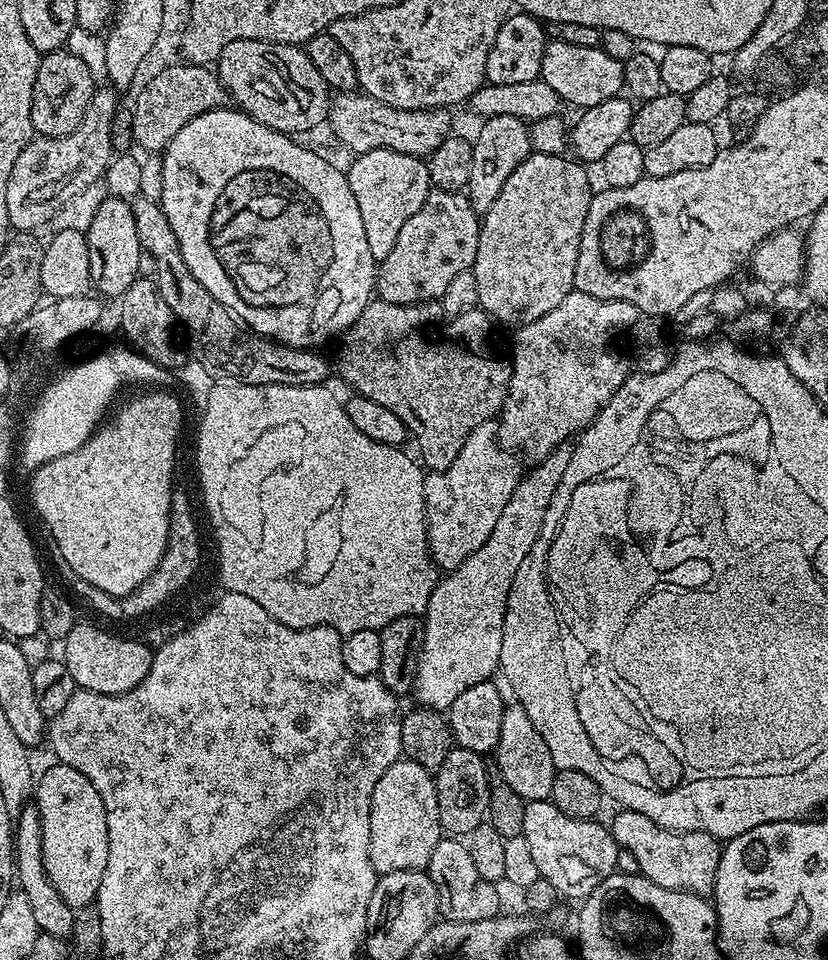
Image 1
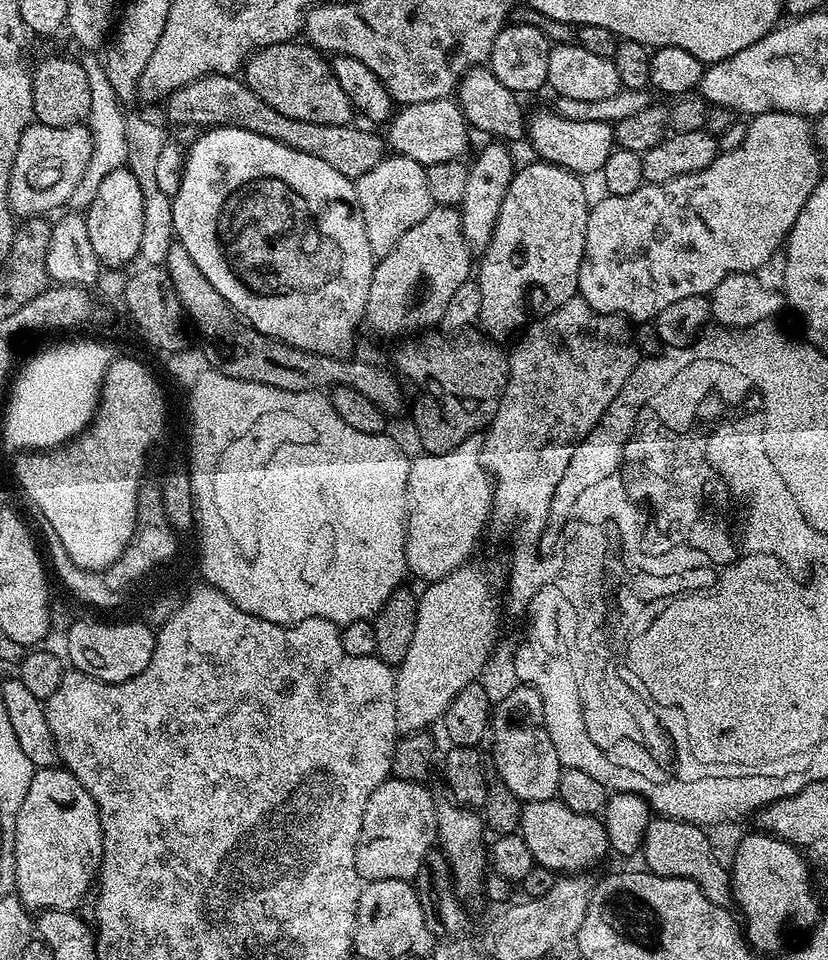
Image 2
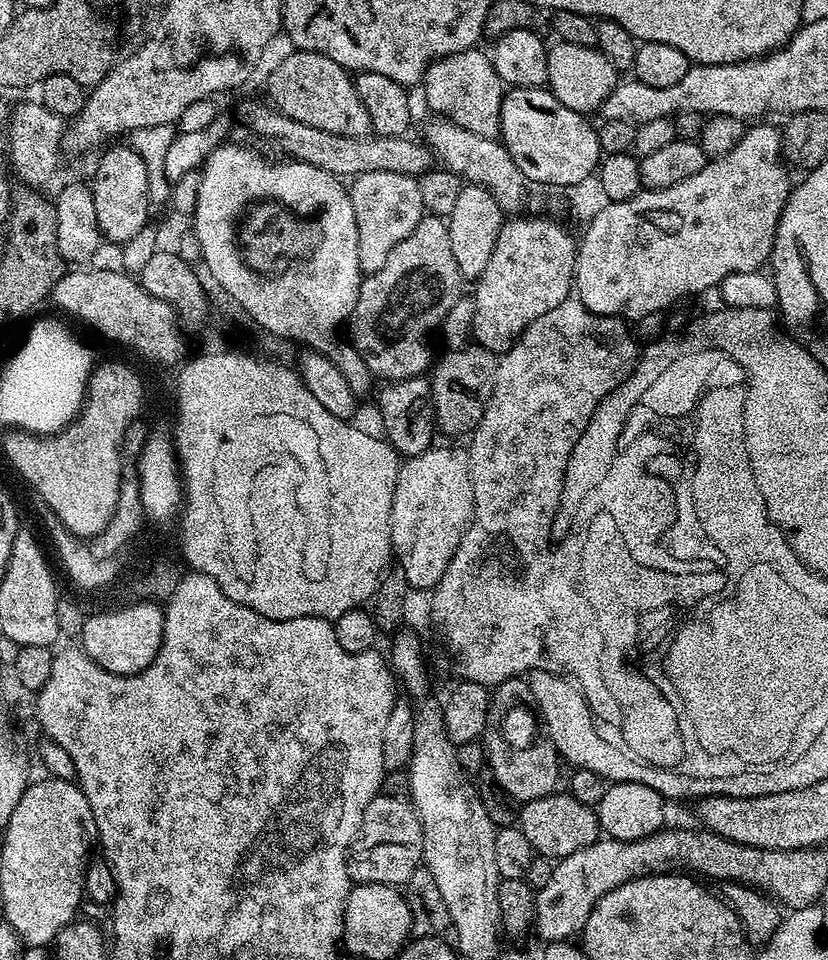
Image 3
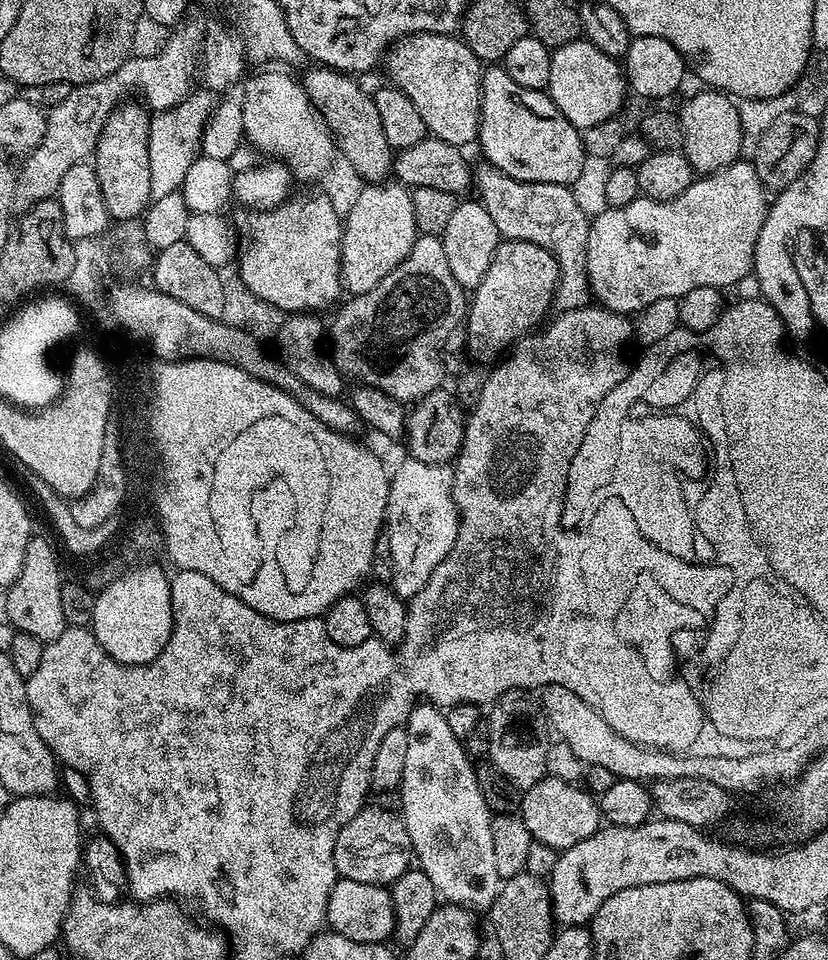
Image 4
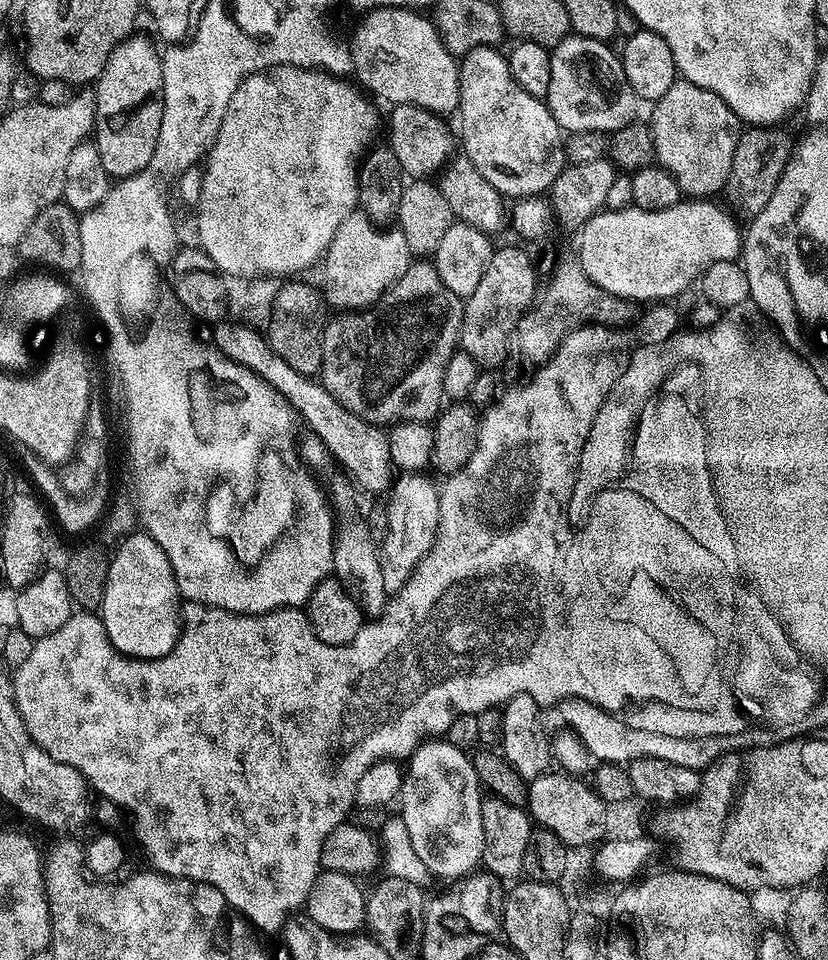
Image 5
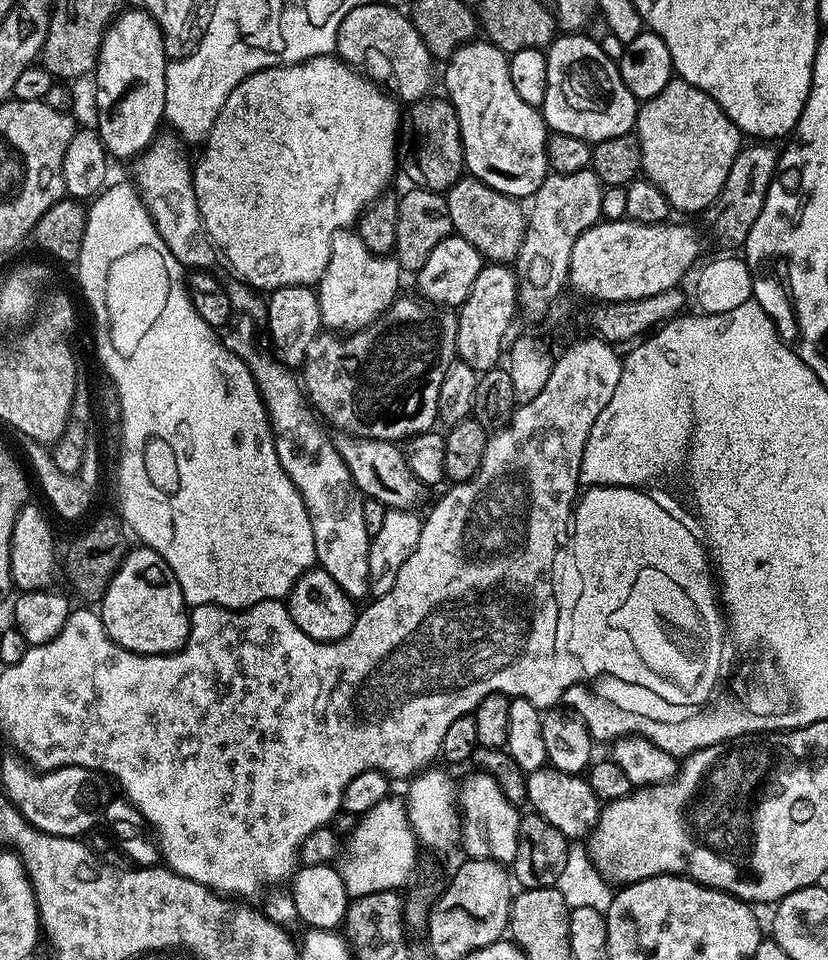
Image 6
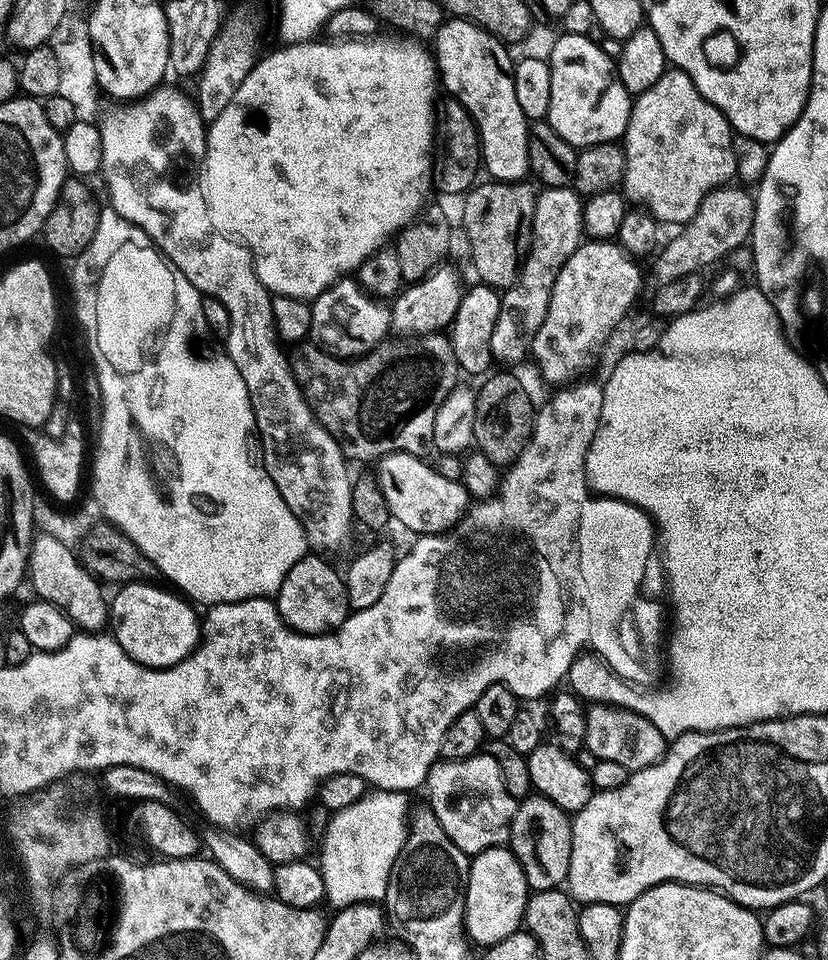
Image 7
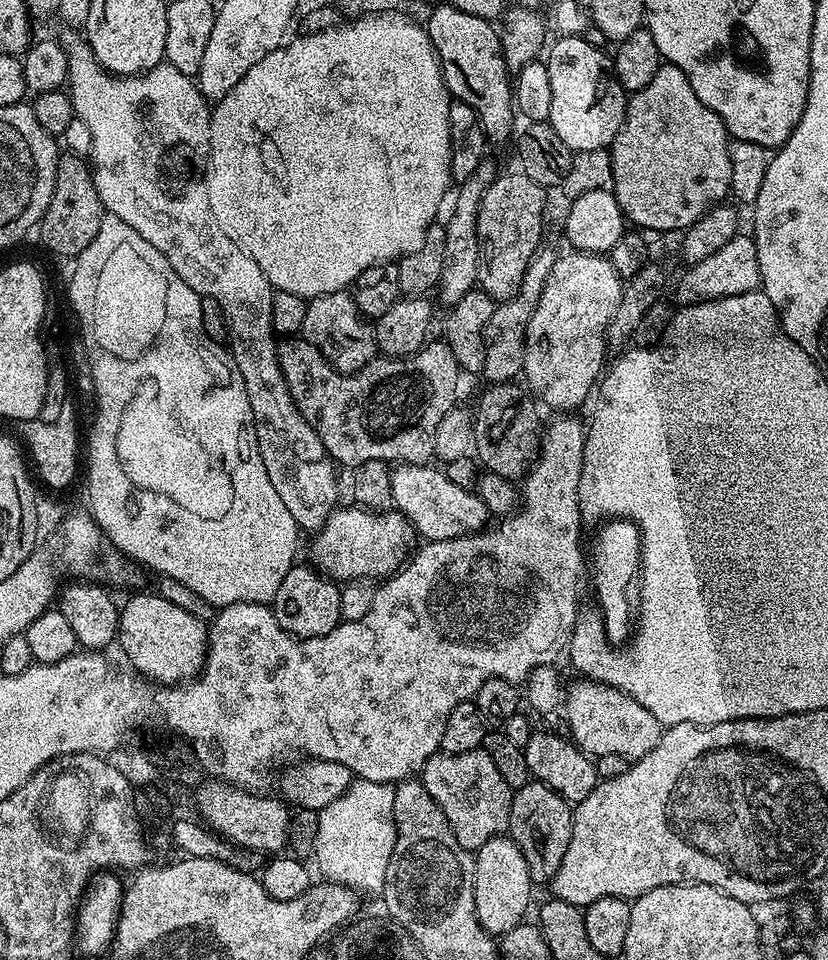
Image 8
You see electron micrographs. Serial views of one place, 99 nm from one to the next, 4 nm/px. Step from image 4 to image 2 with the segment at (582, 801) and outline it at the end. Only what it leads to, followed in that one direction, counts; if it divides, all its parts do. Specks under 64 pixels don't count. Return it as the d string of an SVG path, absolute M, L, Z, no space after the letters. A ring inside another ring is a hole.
M559 798L524 804L520 819L520 837L530 846L533 861L557 874L580 874L592 868L604 855L609 855L607 830L603 819L574 814Z

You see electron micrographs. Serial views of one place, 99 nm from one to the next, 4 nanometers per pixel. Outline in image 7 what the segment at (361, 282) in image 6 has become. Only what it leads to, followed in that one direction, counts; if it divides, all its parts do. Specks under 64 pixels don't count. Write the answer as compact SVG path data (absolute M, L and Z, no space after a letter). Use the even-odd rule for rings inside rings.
M341 278L334 281L321 296L311 301L311 306L311 343L319 344L332 356L343 357L344 344L356 344L357 353L368 352L385 339L392 328L391 307L383 299L366 292L356 278Z

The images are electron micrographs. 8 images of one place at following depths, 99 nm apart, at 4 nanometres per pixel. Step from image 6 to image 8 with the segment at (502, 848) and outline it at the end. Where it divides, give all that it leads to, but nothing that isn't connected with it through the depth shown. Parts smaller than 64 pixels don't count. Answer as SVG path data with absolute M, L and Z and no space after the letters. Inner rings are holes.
M483 747L473 752L437 752L424 763L422 779L426 790L430 790L430 798L434 798L442 814L446 814L458 846L467 852L475 853L477 848L490 842L490 838L507 833L514 789L506 786Z

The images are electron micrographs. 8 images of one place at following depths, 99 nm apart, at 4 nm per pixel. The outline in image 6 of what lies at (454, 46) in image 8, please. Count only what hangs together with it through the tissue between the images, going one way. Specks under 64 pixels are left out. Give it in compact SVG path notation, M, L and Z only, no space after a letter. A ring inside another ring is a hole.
M476 38L456 49L456 53L448 57L443 68L445 88L443 91L458 114L465 169L476 179L486 182L486 186L502 194L531 198L538 190L538 186L542 186L542 182L550 174L548 155L544 149L550 129L544 122L541 109L522 102L520 95L515 92L510 82L506 53L498 46L489 44L487 39Z

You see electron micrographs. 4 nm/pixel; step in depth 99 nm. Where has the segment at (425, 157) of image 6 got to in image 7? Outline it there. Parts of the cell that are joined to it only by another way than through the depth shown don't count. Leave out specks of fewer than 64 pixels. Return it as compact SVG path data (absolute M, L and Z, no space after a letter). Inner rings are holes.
M445 95L434 108L434 143L432 145L432 163L434 171L430 177L430 184L444 196L463 197L477 183L482 172L480 159L480 131L476 129L476 123L472 121L472 115L453 96Z

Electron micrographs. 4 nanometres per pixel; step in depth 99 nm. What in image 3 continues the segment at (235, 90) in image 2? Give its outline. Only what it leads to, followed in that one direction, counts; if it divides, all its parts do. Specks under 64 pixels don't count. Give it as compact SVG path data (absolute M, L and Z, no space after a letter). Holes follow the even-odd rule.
M244 100L237 106L236 112L240 115L240 120L252 132L257 132L260 136L265 136L268 140L273 140L282 151L285 157L301 160L303 164L318 166L318 170L326 170L330 175L337 178L355 178L361 172L373 172L374 170L394 170L394 174L406 174L417 178L426 172L431 172L434 167L434 157L431 148L419 139L412 140L408 136L377 136L369 134L367 136L343 136L342 134L330 134L330 130L318 130L318 126L306 126L306 122L298 122L290 118L285 112L271 103L263 104L260 100Z

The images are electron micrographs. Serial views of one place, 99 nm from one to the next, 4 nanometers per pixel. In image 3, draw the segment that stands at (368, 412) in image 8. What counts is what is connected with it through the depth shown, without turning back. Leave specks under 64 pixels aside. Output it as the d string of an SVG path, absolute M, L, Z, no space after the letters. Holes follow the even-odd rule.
M425 214L386 258L382 270L361 279L358 302L346 324L350 343L373 377L391 382L425 375L434 363L427 344L432 331L443 325L450 306L462 295L462 277L450 250L450 230L443 216Z

